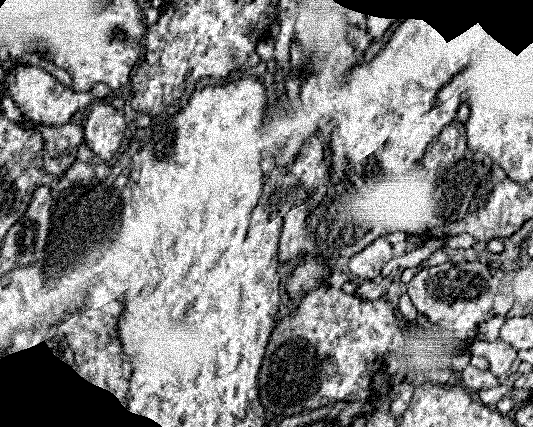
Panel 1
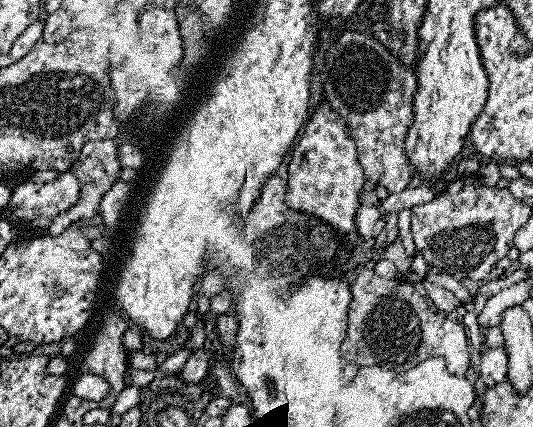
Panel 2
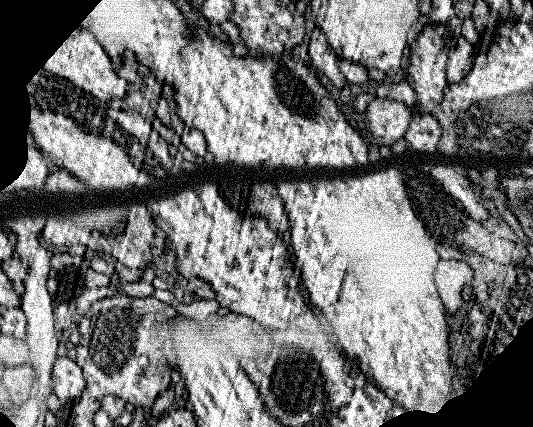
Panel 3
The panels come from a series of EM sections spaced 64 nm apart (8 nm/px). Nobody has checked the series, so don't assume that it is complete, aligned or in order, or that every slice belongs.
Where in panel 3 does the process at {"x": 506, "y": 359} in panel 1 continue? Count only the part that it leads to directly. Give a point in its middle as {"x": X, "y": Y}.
{"x": 69, "y": 381}

